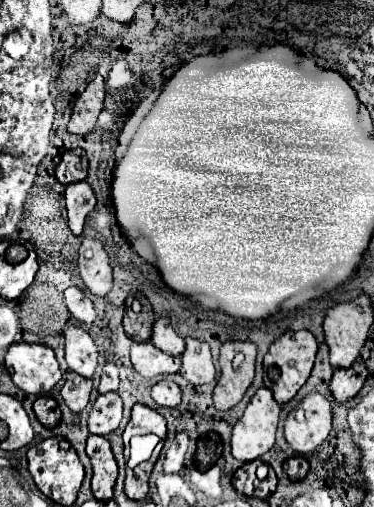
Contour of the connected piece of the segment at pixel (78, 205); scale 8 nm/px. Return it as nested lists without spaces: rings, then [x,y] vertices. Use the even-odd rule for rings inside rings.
[[[78,181],[78,183],[66,185],[64,199],[66,199],[66,219],[68,219],[68,225],[70,225],[74,235],[80,235],[82,227],[84,227],[84,221],[86,221],[86,215],[96,205],[94,191],[92,191],[92,187],[86,181]]]

